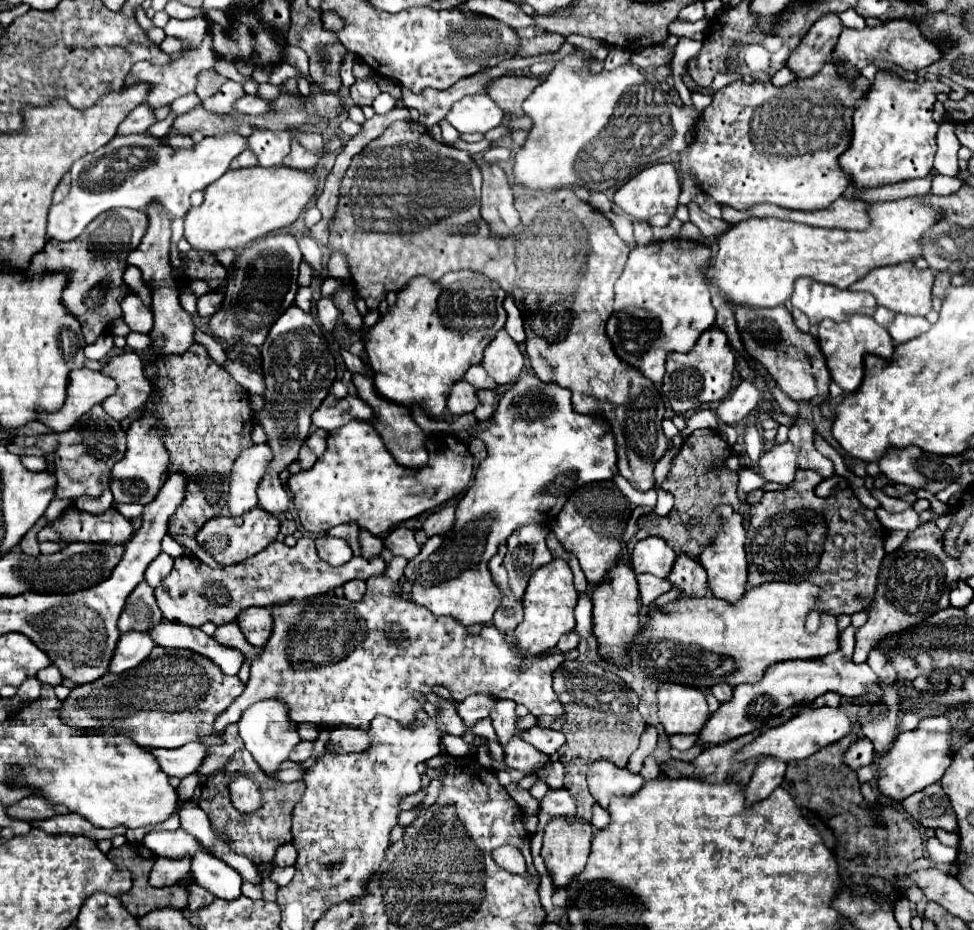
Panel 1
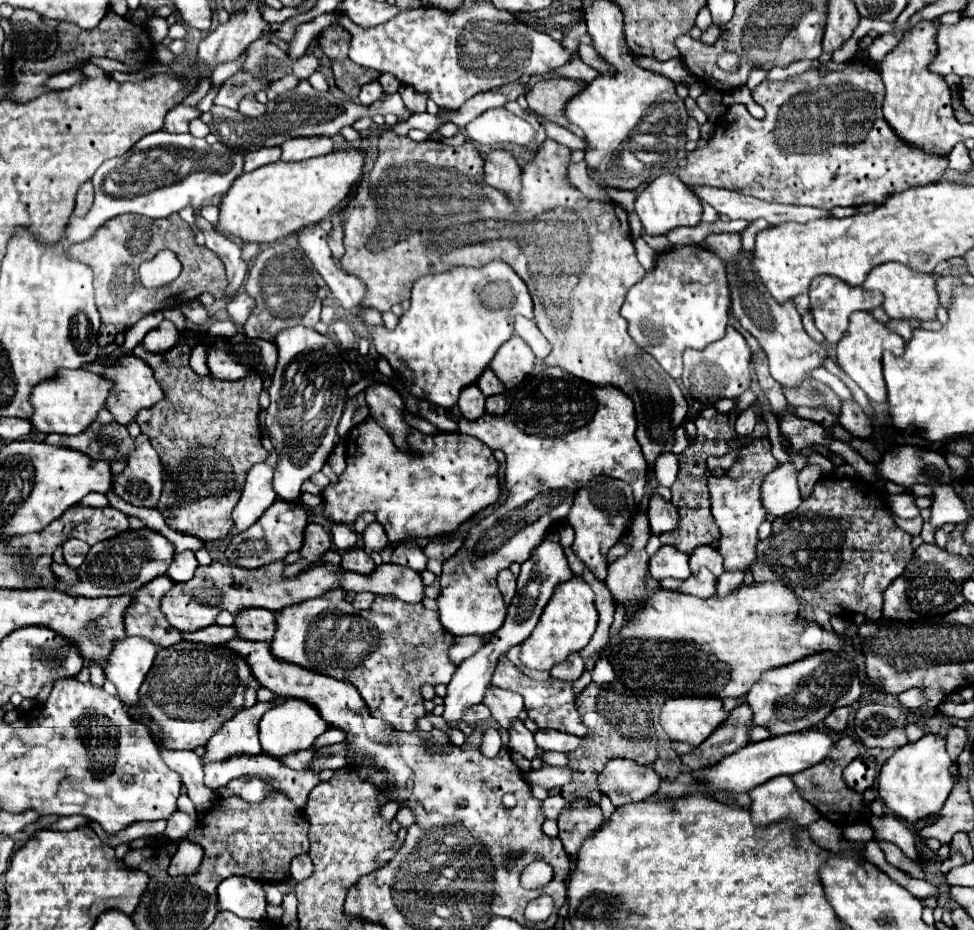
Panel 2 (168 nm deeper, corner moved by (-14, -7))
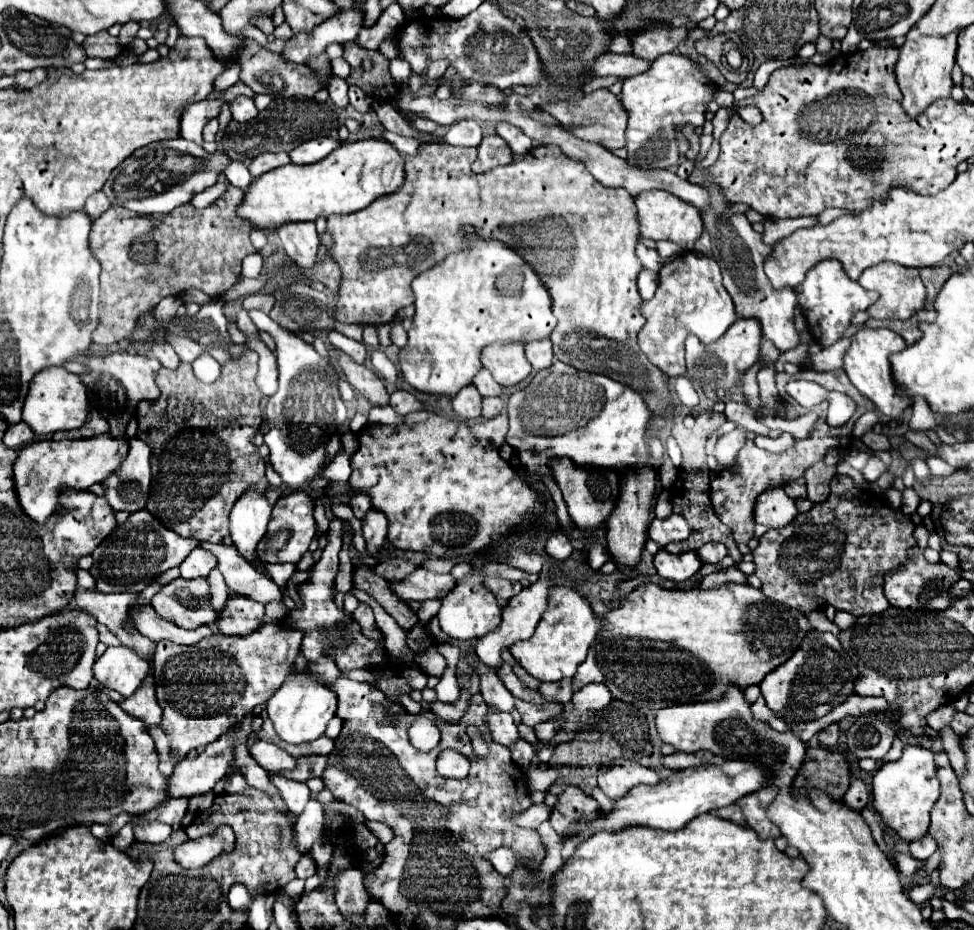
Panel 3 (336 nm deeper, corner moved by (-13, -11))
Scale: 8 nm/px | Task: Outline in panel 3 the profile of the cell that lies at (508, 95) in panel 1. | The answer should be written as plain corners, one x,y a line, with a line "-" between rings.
600,88
600,90
594,90
592,94
586,94
584,100
580,102
568,102
568,100
562,100
562,102
550,102
550,104
544,104
540,106
542,110
546,110
548,114
552,114
560,124
568,126
572,130
574,136
582,138
582,140
590,140
590,142
598,142
598,144
604,144
608,146
610,150
618,150
618,148
626,148
626,136
624,136
624,130
626,130
626,110
622,110
622,102
618,96
614,96
610,90
606,88

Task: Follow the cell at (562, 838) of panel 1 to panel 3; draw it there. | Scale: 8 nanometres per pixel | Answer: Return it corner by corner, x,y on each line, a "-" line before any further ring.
568,786
560,796
558,802
552,808
550,824
556,832
562,836
568,834
568,826
576,824
588,824
596,818
596,800
592,796
586,796
580,788

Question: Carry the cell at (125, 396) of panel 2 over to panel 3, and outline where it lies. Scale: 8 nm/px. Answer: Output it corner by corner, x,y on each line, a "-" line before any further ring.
122,350
106,356
90,356
84,362
84,366
86,370
84,374
80,374
80,380
88,388
92,408
96,408
98,412
110,412
114,416
120,416
124,424
128,424
128,420
134,416
140,400
156,400
160,396
160,390
154,378
162,368
162,364
156,358
146,358
140,354

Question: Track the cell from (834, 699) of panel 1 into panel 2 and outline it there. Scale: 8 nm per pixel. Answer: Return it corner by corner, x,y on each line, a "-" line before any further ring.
839,708
839,710
833,710
827,718
825,718
825,726
835,730
835,732
841,732
847,724
847,718
849,718
849,708

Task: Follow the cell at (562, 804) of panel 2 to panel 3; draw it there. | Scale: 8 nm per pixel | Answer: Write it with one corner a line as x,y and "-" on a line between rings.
544,804
540,806
530,806
526,808
514,822
522,828
538,828
542,822
546,822
550,818
550,808
546,808

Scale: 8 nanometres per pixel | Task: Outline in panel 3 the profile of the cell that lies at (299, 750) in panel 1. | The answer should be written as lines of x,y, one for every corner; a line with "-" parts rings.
258,740
252,748
250,748
250,754
252,758
268,772
274,772
274,770
290,770
296,766
296,758
292,758
286,750
280,750
278,746
270,744
270,742
264,742
264,740

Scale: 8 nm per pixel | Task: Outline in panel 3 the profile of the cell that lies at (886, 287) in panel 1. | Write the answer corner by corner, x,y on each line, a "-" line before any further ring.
882,262
882,264
866,268
860,274
858,282
866,290
874,290
874,292
880,294
880,298
866,310
872,318
900,318
900,320
906,320
906,318
914,316
918,310
924,308
926,290
924,290
924,284
918,276
918,268
902,266
902,264
896,264
896,262

